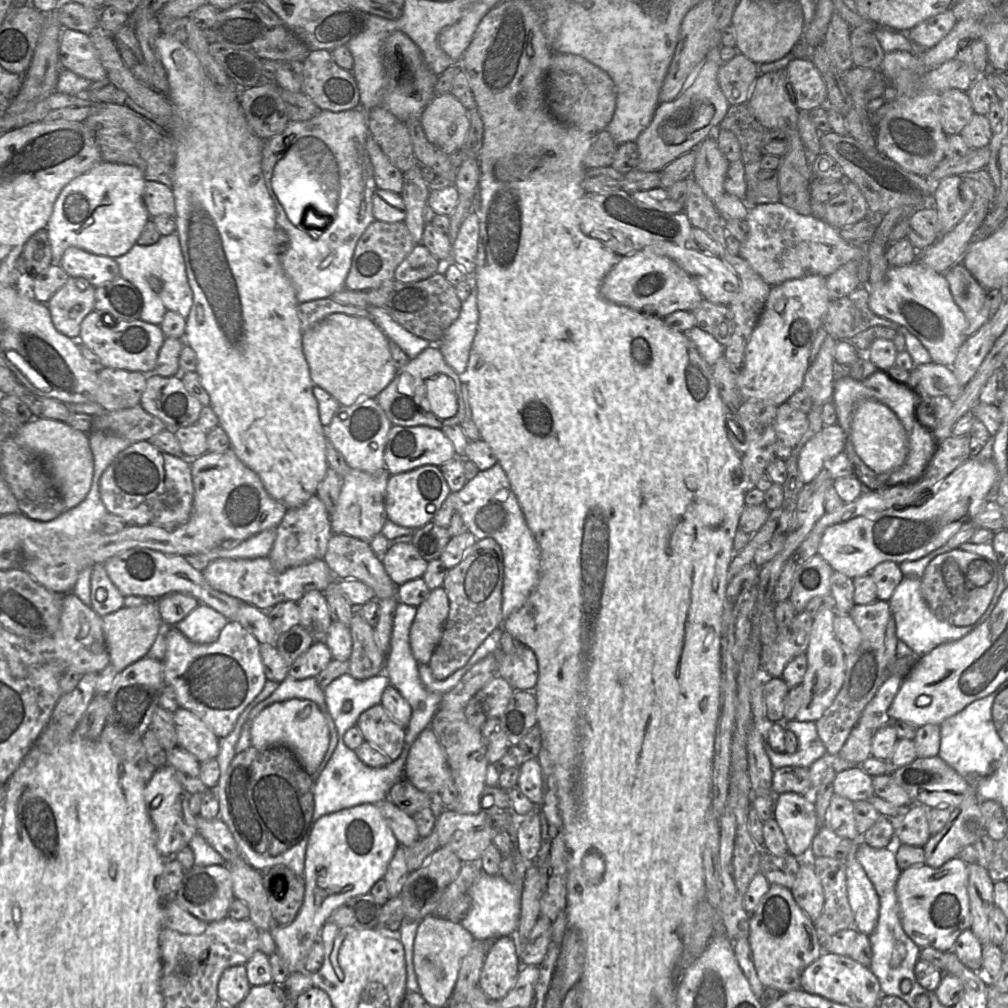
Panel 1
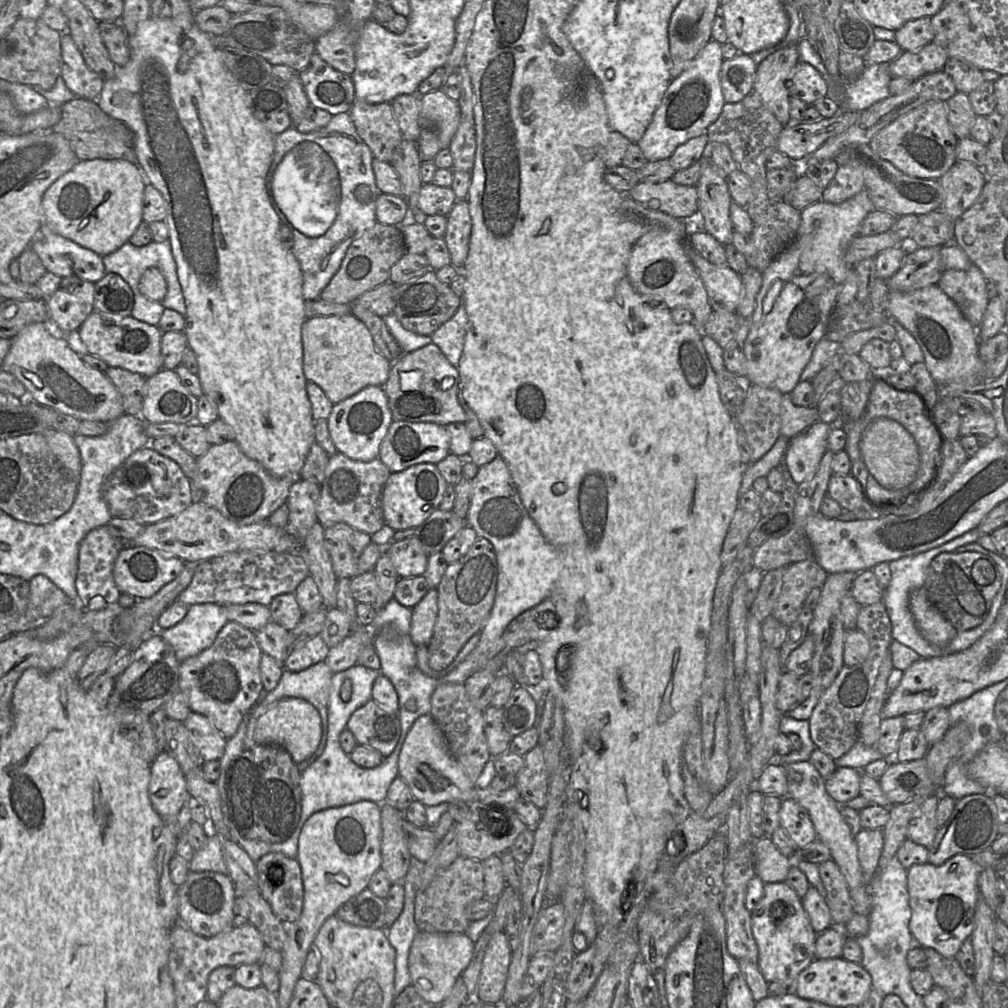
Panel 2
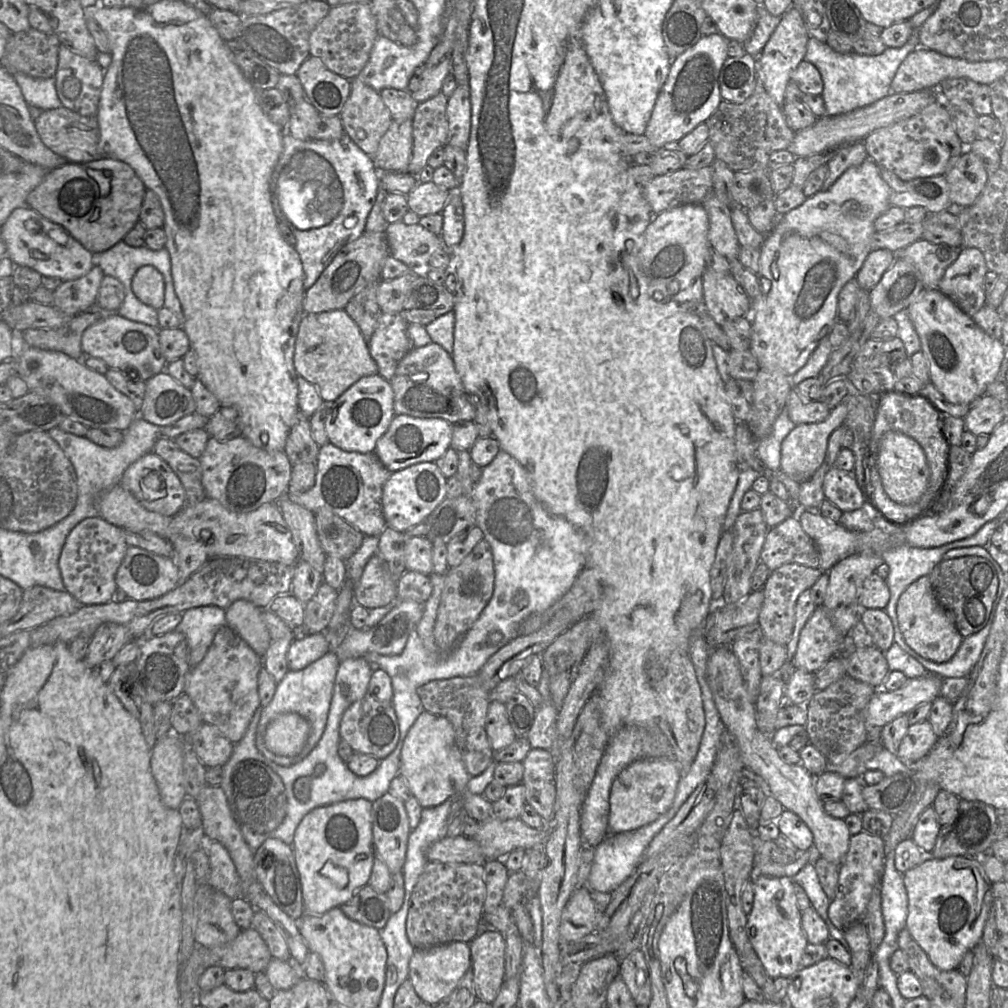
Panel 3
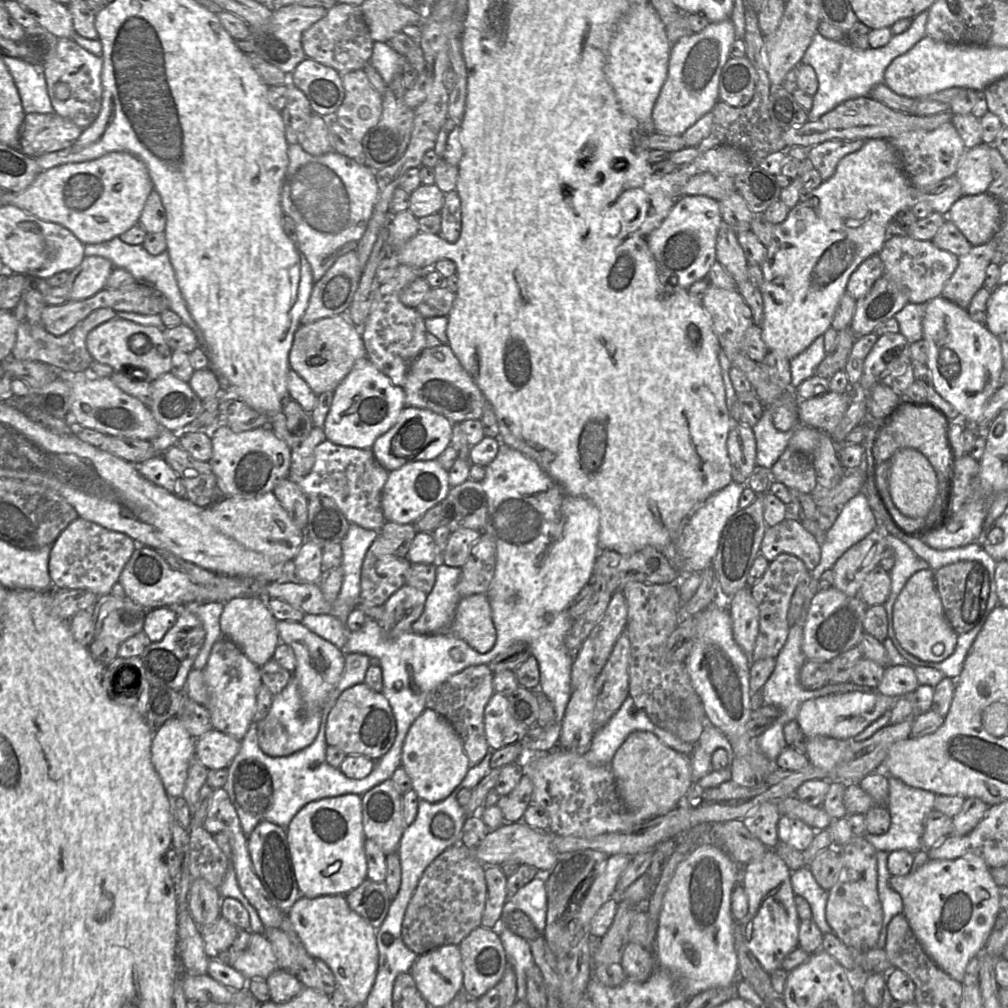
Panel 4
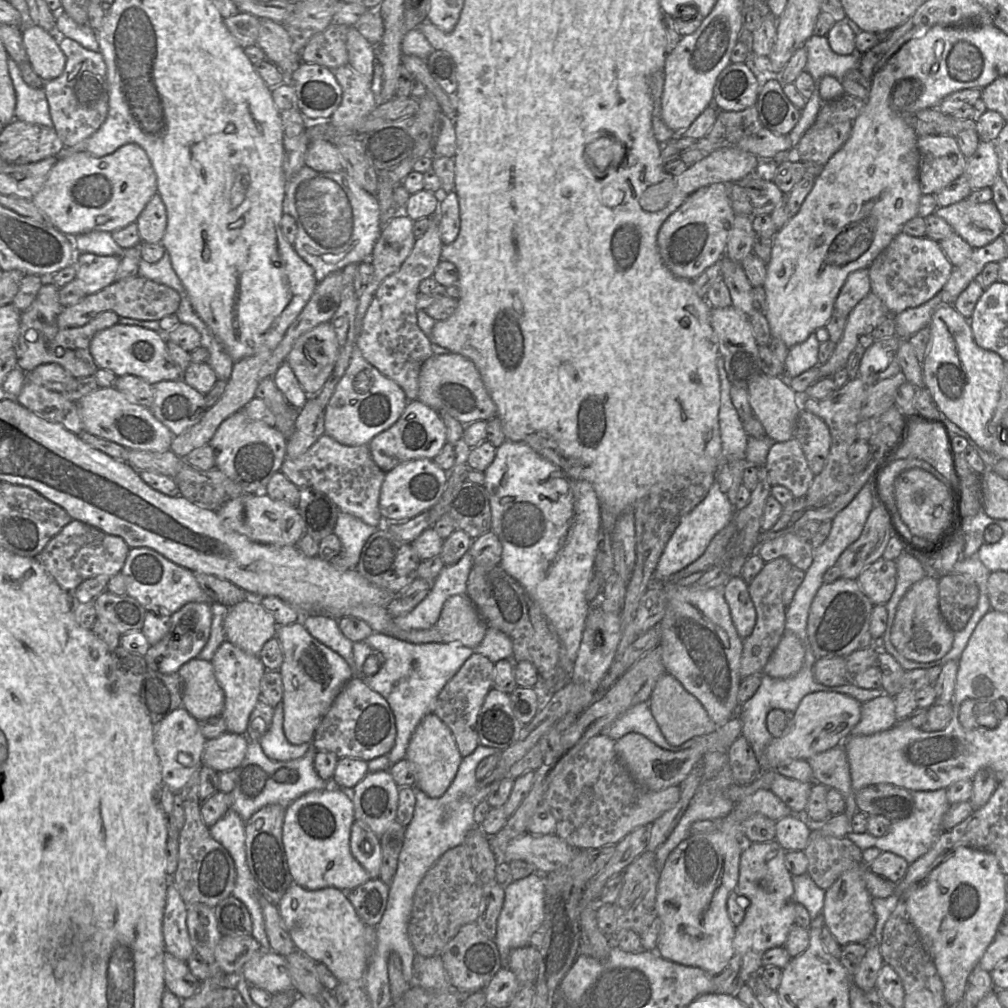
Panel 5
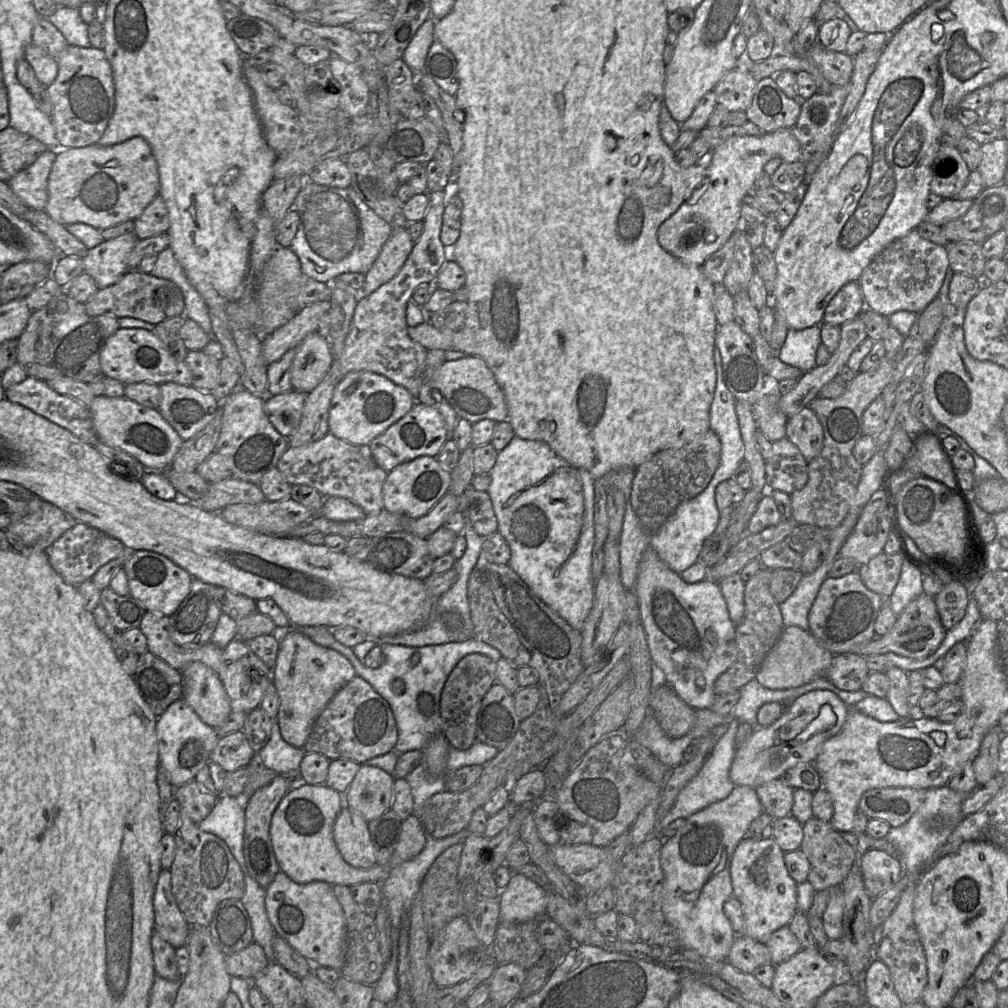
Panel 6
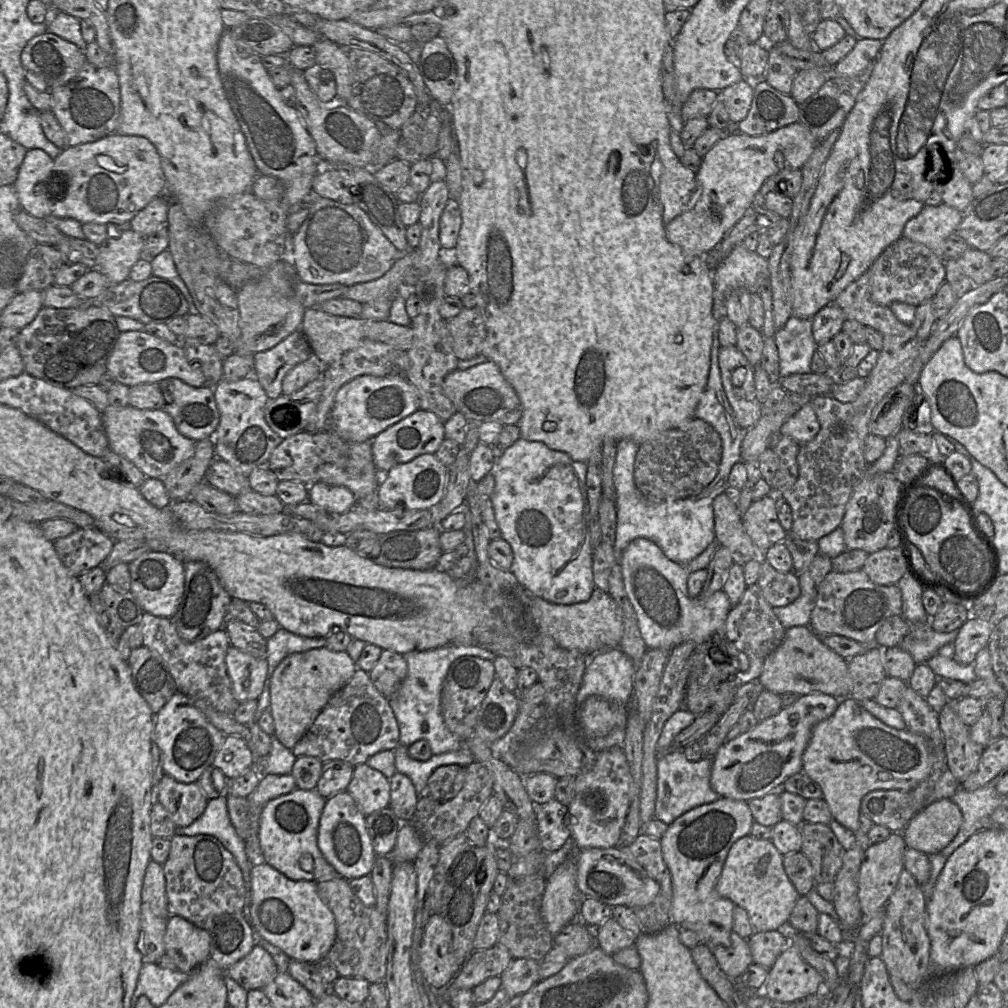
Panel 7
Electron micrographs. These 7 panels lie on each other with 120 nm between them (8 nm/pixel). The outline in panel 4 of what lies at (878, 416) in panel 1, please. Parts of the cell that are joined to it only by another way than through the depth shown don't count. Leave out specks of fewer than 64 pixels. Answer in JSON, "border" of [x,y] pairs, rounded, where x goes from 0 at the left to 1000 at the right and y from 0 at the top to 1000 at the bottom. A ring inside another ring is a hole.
{"border":[[[906,444],[893,445],[884,453],[879,478],[887,501],[896,511],[903,514],[918,513],[931,490],[931,477],[927,464],[913,447]]]}

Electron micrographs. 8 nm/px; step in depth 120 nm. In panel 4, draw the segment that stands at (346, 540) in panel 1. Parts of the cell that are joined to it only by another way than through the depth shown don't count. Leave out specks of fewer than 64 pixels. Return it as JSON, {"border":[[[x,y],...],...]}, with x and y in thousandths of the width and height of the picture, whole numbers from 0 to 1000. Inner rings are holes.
{"border":[[[313,490],[305,493],[304,535],[318,544],[330,539],[337,540],[347,522],[338,506],[326,493]]]}

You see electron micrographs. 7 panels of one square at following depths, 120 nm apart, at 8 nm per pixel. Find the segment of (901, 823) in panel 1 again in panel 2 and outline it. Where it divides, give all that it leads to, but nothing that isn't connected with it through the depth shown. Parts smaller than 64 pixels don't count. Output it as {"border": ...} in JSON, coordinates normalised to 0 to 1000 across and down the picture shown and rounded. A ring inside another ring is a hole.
{"border":[[[924,789],[915,796],[912,804],[904,813],[900,831],[922,841],[932,820],[929,816],[929,802],[934,789]]]}

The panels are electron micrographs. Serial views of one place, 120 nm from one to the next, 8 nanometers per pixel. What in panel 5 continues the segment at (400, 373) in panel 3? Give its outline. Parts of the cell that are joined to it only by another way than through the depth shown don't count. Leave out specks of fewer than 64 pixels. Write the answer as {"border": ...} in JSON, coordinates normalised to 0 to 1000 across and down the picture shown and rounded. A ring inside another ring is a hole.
{"border":[[[448,349],[430,351],[420,360],[416,370],[414,397],[434,409],[444,410],[459,422],[473,417],[484,418],[493,413],[493,404],[470,360]]]}

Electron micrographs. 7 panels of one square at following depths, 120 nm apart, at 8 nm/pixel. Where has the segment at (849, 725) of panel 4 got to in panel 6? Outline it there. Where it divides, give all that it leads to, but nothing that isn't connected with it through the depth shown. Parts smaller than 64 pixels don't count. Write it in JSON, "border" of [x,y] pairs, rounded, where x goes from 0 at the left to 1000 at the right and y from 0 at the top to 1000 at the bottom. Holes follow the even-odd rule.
{"border":[[[820,684],[806,685],[793,690],[769,716],[761,721],[750,721],[744,732],[730,742],[723,766],[725,775],[729,780],[750,782],[759,776],[773,772],[781,763],[793,757],[808,757],[817,736],[829,729],[836,721],[842,704],[843,701]]]}

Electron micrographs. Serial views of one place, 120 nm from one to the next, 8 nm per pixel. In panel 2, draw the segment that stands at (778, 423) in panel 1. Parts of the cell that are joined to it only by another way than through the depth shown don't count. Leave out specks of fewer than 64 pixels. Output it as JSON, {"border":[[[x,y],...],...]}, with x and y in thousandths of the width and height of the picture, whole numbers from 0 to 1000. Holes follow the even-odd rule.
{"border":[[[785,390],[777,391],[775,397],[775,432],[786,436],[812,417],[813,415],[811,405],[790,403],[786,399]]]}

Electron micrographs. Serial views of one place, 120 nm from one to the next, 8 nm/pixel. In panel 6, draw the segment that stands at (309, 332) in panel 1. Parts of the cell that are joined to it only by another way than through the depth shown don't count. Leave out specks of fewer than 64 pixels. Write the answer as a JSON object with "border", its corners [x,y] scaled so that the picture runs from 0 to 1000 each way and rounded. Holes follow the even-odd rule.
{"border":[[[311,329],[293,345],[288,364],[290,385],[309,389],[322,374],[330,359],[326,335]]]}

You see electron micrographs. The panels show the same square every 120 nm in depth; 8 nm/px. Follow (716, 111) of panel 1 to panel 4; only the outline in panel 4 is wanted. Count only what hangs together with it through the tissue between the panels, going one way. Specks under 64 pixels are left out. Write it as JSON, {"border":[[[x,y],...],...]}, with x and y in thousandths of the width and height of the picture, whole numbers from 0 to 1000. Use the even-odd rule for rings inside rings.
{"border":[[[725,19],[703,23],[696,31],[677,37],[667,44],[662,77],[650,102],[647,120],[649,132],[676,135],[713,100],[715,69],[724,58],[724,47],[730,40]]]}

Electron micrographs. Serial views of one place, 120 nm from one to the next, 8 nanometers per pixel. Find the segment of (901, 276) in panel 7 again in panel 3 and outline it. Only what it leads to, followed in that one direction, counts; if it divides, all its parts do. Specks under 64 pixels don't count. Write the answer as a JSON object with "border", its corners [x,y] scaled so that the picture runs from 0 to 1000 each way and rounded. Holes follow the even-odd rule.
{"border":[[[918,238],[908,241],[888,251],[889,257],[903,259],[914,273],[917,288],[929,288],[938,268],[950,256],[951,247],[924,242]]]}

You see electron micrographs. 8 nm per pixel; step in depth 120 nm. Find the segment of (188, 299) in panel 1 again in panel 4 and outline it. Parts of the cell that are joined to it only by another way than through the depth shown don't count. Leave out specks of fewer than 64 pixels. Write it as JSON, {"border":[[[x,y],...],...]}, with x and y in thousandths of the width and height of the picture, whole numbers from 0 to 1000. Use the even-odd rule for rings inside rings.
{"border":[[[114,235],[102,241],[84,243],[83,253],[102,255],[108,258],[114,266],[120,266],[128,270],[132,274],[134,280],[146,281],[161,291],[167,298],[168,307],[180,315],[181,321],[187,323],[192,328],[196,337],[196,344],[198,344],[204,352],[204,343],[201,331],[189,314],[185,301],[180,293],[166,249],[152,254],[148,252],[141,243],[128,243],[121,240],[118,235]]]}

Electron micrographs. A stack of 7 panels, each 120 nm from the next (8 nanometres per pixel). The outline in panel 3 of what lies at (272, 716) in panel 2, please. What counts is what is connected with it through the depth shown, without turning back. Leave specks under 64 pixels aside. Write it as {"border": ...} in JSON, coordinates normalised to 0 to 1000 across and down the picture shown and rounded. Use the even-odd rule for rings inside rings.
{"border":[[[282,707],[269,714],[262,735],[265,742],[279,750],[296,749],[307,730],[306,715],[295,707]]]}

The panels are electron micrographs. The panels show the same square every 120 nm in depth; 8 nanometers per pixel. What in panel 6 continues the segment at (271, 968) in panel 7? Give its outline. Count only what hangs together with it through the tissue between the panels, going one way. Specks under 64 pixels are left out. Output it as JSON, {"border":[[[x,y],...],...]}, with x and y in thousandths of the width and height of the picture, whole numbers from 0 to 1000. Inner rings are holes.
{"border":[[[250,935],[241,942],[224,949],[224,959],[229,968],[251,972],[268,955],[261,940]]]}

